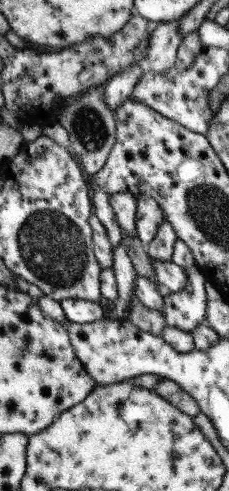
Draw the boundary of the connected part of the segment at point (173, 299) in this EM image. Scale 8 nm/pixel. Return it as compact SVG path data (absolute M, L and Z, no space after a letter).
M196 264L184 267L186 286L180 292L163 295L162 310L164 322L182 332L192 332L206 318L206 299L203 287L205 278Z

